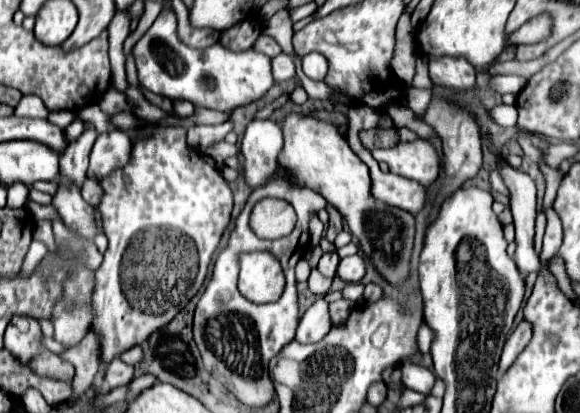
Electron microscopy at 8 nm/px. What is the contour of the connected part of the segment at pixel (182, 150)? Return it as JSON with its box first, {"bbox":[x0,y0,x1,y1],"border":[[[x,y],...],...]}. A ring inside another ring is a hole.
{"bbox":[92,126,234,372],"border":[[[154,126],[150,136],[134,138],[132,140],[130,162],[124,168],[118,168],[118,170],[110,172],[108,176],[104,176],[100,180],[100,188],[102,188],[102,196],[100,196],[100,202],[98,202],[98,212],[100,212],[104,234],[106,234],[110,244],[108,244],[108,250],[104,252],[104,262],[96,270],[96,284],[94,284],[94,294],[92,294],[92,310],[94,310],[92,332],[96,332],[100,336],[100,370],[104,372],[108,362],[118,358],[122,352],[130,350],[132,346],[138,346],[138,344],[146,342],[156,330],[168,326],[174,320],[174,316],[196,296],[196,292],[204,284],[212,254],[216,252],[216,248],[218,248],[218,244],[222,240],[222,234],[224,234],[226,226],[230,224],[230,214],[232,214],[234,200],[232,200],[232,190],[230,190],[228,182],[222,178],[222,174],[218,172],[218,168],[206,164],[202,154],[196,148],[188,146],[186,128],[184,126]]]}

